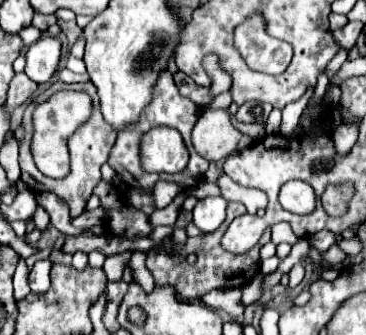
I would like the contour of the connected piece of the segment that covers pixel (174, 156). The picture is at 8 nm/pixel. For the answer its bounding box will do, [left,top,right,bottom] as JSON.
[141,127,187,173]

